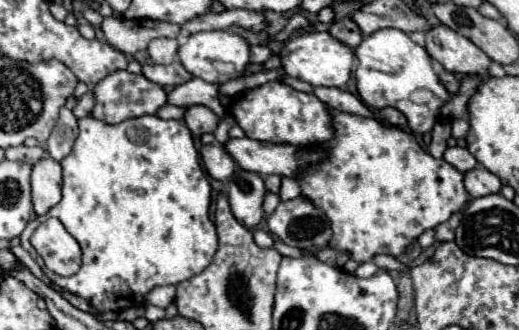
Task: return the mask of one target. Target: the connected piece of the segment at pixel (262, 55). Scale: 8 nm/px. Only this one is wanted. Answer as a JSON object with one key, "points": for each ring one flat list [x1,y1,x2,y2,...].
{"points":[[255,45,250,47,250,63,264,63,271,57,271,50,267,46]]}

